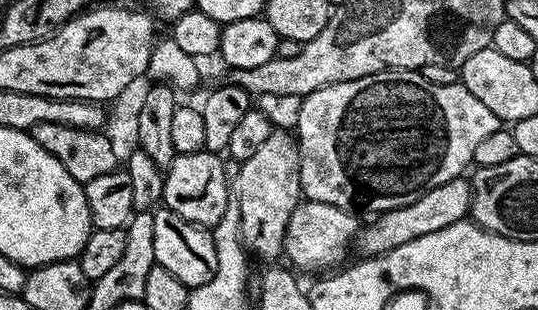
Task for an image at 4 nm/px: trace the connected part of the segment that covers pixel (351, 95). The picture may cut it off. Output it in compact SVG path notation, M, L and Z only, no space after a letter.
M392 69L373 73L369 77L361 77L357 81L341 81L328 87L317 89L313 93L302 96L303 104L299 114L299 126L297 128L297 142L299 144L299 172L301 173L301 189L303 199L313 203L324 203L333 205L342 211L360 213L359 211L375 211L382 213L392 211L398 207L409 205L417 201L424 191L433 189L437 185L445 185L445 181L460 178L464 174L463 170L472 166L477 145L481 145L484 137L490 137L492 133L501 130L501 120L493 113L493 109L488 109L483 102L477 101L469 89L463 87L462 82L453 84L434 84L427 81L418 70L415 69Z

